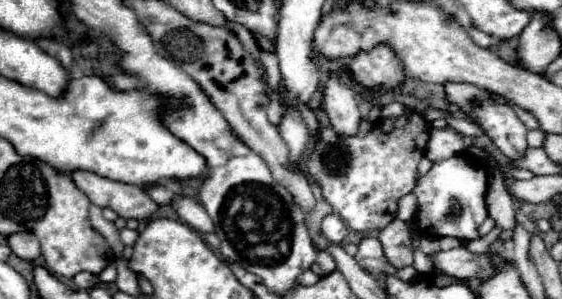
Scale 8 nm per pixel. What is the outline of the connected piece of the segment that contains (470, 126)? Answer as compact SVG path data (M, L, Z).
M452 118L448 122L448 126L452 126L462 136L482 136L482 130L480 130L478 124L468 122L468 120L462 120L462 118Z

